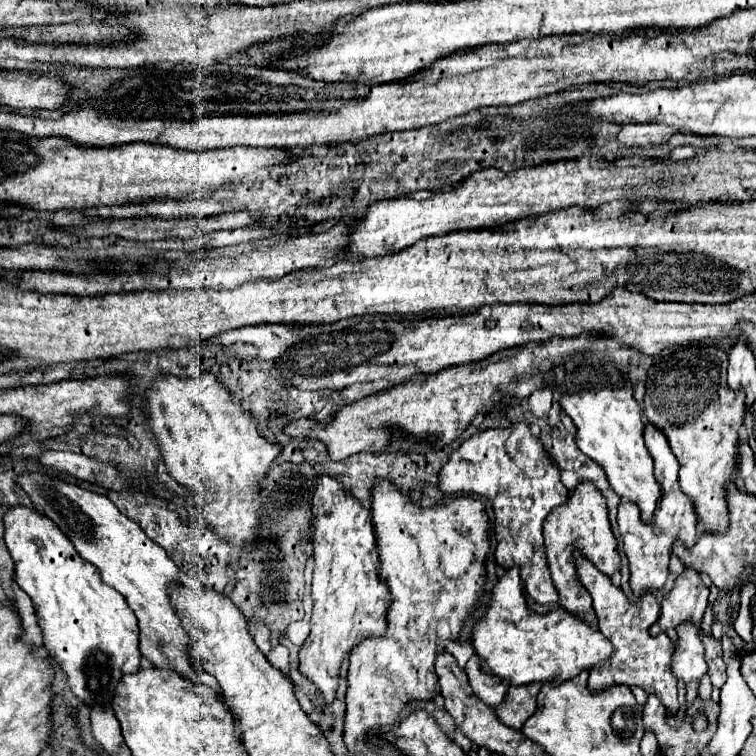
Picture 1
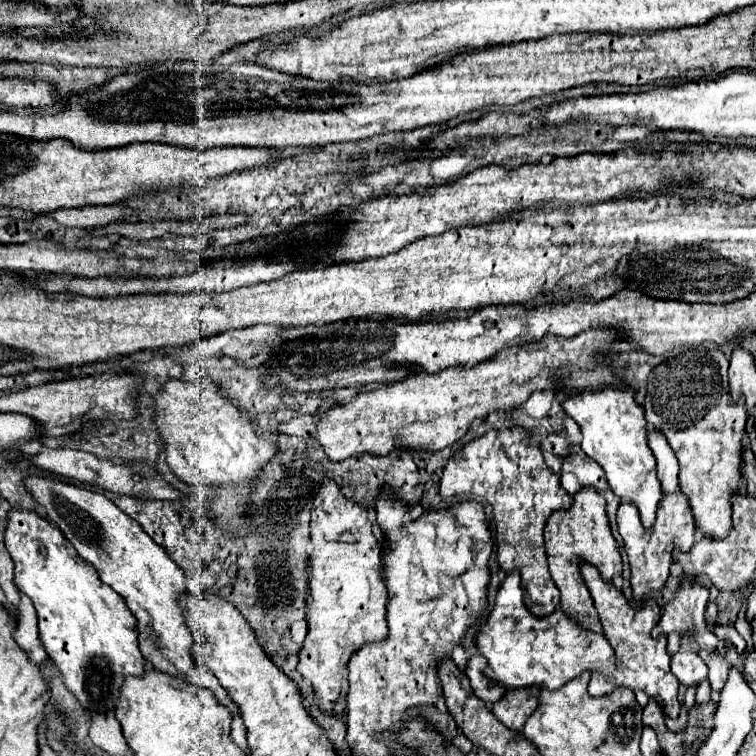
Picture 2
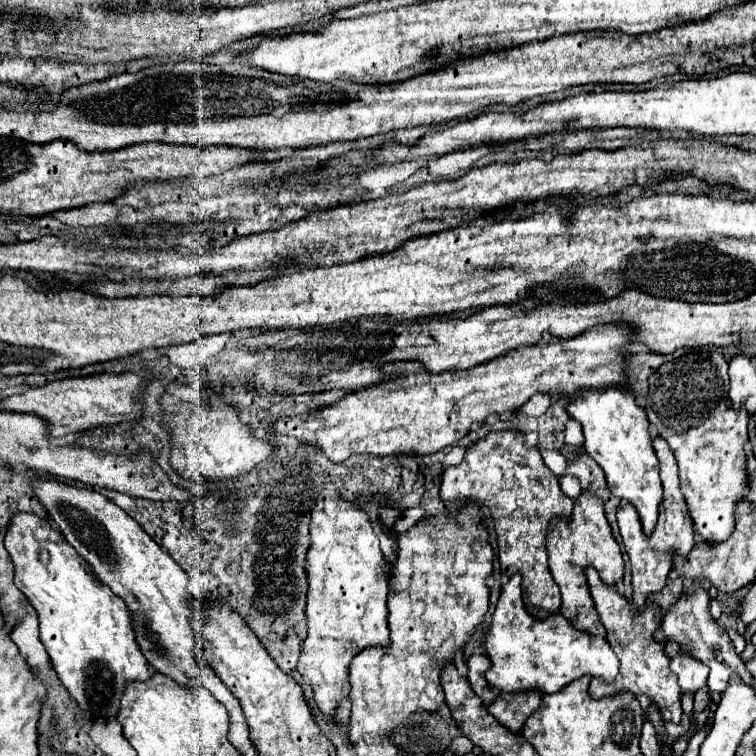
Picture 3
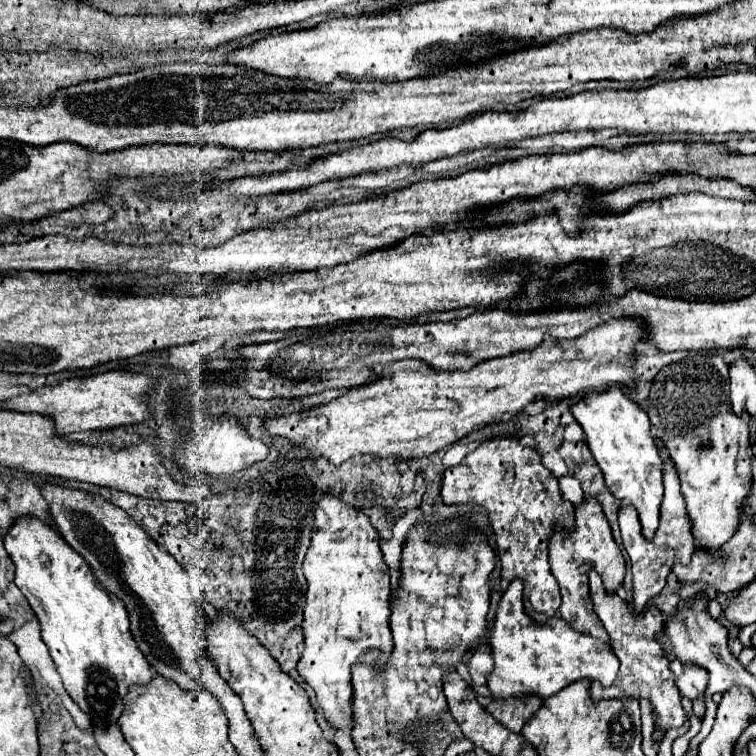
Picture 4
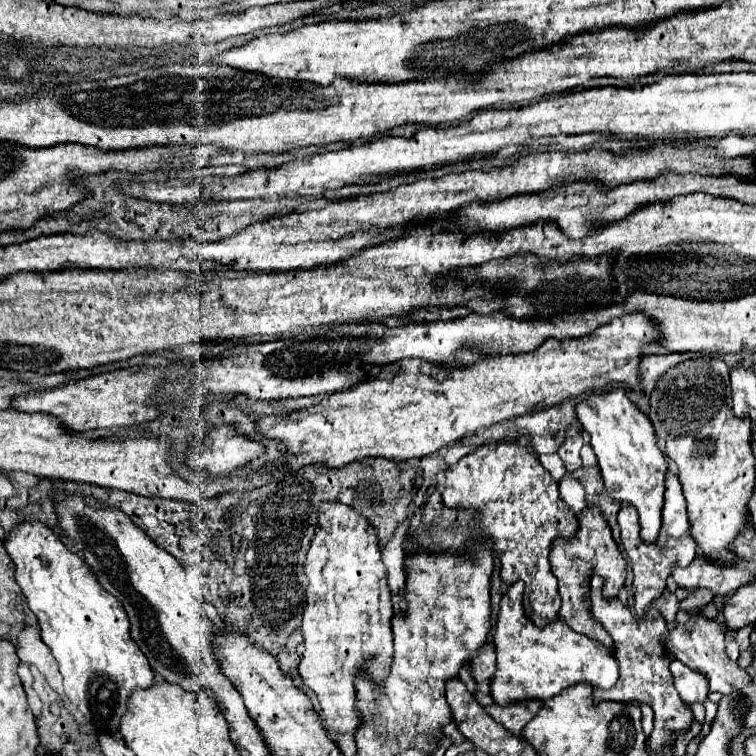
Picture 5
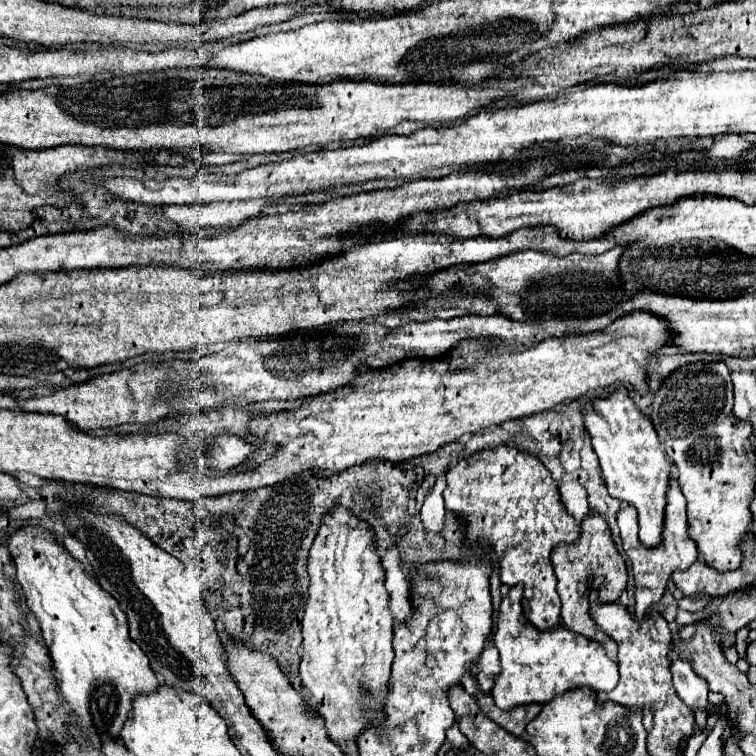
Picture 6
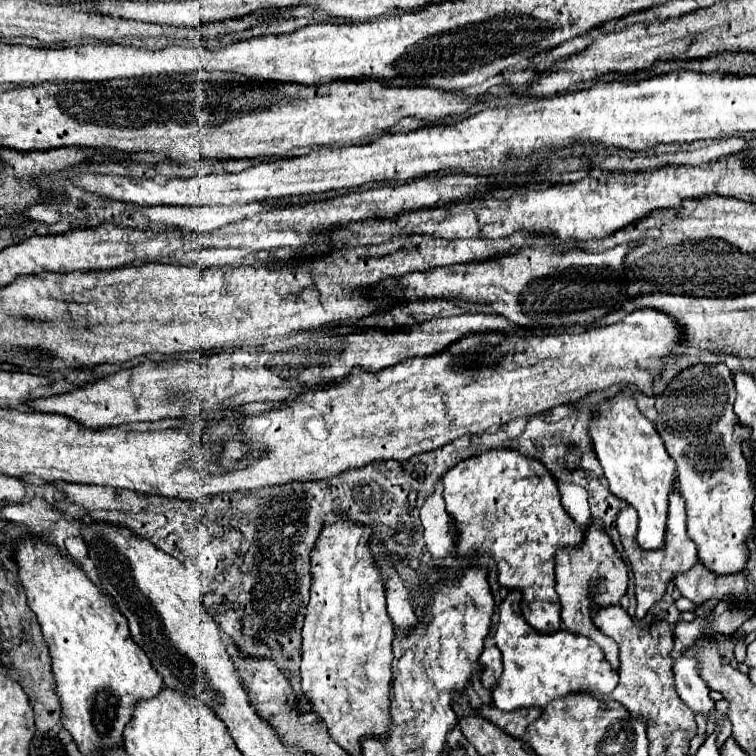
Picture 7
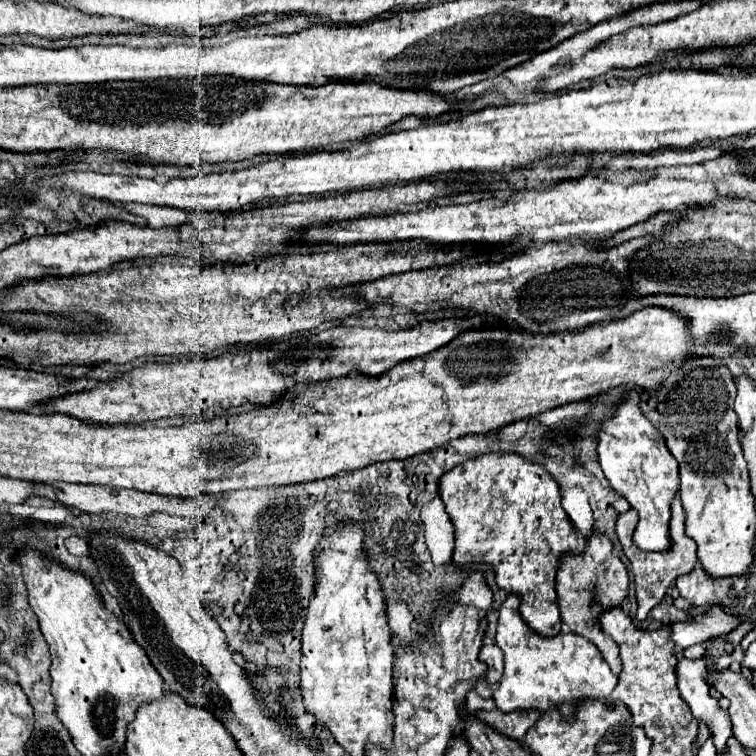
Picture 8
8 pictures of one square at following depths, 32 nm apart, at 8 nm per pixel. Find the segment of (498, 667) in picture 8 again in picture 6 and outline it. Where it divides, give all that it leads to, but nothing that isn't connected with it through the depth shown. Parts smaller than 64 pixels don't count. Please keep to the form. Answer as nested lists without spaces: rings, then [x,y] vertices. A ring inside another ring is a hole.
[[[486,648],[482,654],[480,654],[480,690],[484,694],[490,694],[490,680],[494,678],[494,672],[496,672],[496,664],[498,662],[498,652],[496,648]]]

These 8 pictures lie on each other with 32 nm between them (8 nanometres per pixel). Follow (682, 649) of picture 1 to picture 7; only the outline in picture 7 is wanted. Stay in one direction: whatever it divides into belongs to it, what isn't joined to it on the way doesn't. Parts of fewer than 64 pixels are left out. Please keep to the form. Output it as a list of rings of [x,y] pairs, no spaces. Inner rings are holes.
[[[678,658],[674,662],[674,684],[676,684],[676,692],[678,696],[684,700],[684,704],[688,708],[692,708],[694,714],[704,714],[706,718],[712,716],[716,710],[714,710],[714,702],[710,700],[708,692],[708,684],[700,678],[698,674],[698,668],[696,668],[696,660],[694,658]]]

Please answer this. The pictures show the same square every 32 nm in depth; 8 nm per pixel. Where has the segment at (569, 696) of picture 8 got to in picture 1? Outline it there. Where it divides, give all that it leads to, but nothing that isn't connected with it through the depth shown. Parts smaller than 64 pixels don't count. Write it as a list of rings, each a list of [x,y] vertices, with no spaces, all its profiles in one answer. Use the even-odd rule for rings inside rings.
[[[512,566],[498,578],[492,588],[488,610],[474,624],[470,634],[472,646],[482,658],[486,672],[506,678],[514,686],[522,686],[550,678],[558,678],[562,682],[608,660],[612,644],[602,636],[602,632],[590,628],[578,616],[572,616],[562,606],[552,608],[548,614],[532,612],[526,606],[518,572],[520,568]]]

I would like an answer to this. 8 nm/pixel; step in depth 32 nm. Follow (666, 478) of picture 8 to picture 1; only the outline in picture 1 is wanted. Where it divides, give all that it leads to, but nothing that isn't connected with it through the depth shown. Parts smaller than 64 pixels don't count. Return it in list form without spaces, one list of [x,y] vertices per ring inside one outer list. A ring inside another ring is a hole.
[[[626,381],[622,388],[598,388],[598,390],[580,390],[574,394],[564,394],[560,406],[572,418],[576,426],[576,446],[580,452],[596,460],[612,486],[612,490],[626,500],[632,500],[640,506],[644,520],[652,518],[652,512],[660,500],[660,486],[656,484],[652,472],[652,458],[644,446],[644,420],[642,410],[632,396],[632,385]]]

